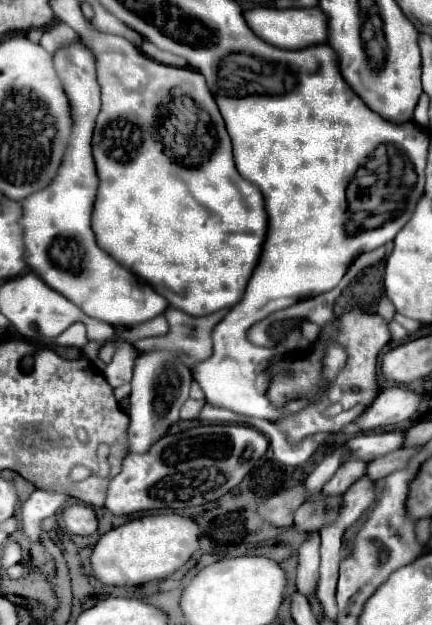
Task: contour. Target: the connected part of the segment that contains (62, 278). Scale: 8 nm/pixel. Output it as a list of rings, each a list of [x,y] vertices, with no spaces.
[[[77,39],[53,53],[53,67],[71,103],[71,143],[67,145],[67,155],[63,157],[59,175],[55,175],[51,187],[35,191],[35,195],[19,201],[23,209],[19,219],[25,239],[23,261],[29,271],[39,275],[39,279],[43,279],[51,289],[59,291],[63,297],[83,309],[87,317],[105,321],[109,325],[133,327],[161,315],[165,311],[165,299],[149,287],[147,301],[145,285],[141,285],[131,271],[99,249],[91,231],[91,207],[99,183],[91,155],[91,135],[101,107],[95,55],[91,55],[91,49]]]

